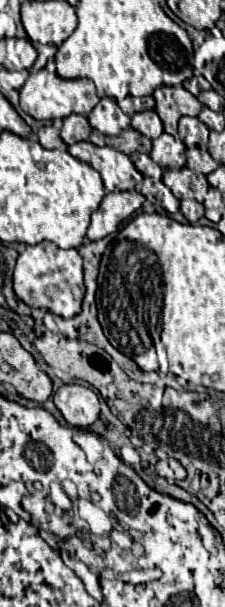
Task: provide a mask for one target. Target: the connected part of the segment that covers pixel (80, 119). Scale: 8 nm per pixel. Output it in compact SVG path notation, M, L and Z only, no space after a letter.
M70 114L64 118L64 126L62 126L62 140L70 146L70 144L76 144L80 140L88 140L92 132L92 126L88 122L86 116L80 116L80 114Z

